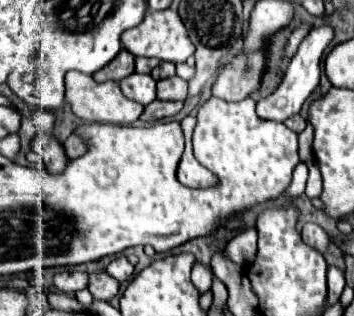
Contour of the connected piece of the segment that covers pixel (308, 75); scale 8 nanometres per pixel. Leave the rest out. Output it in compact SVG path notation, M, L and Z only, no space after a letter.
M321 24L319 28L313 28L309 32L309 36L301 42L299 50L297 50L297 56L291 60L289 64L289 70L285 72L285 78L281 82L281 86L267 98L259 100L257 102L257 116L263 118L263 120L275 120L275 122L283 122L287 120L289 116L297 114L303 106L303 102L309 98L309 94L319 86L319 76L321 76L321 68L319 68L319 62L321 62L321 56L323 56L323 50L329 46L329 42L333 40L333 26L331 24Z

